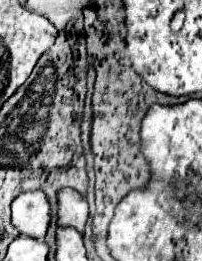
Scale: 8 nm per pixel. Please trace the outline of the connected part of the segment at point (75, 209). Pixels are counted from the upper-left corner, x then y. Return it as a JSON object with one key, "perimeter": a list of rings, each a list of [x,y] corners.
{"perimeter":[[[63,188],[59,192],[59,226],[75,228],[79,234],[83,234],[87,218],[89,218],[87,200],[79,192]]]}

